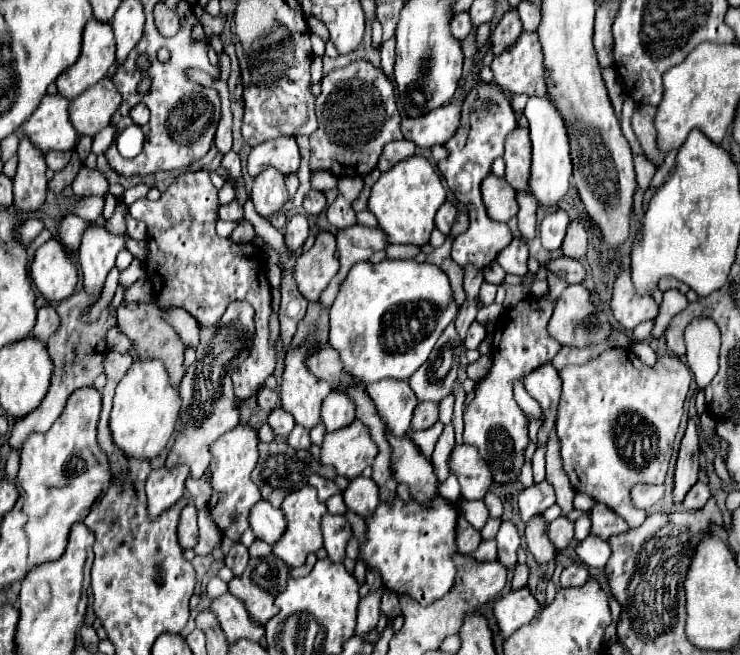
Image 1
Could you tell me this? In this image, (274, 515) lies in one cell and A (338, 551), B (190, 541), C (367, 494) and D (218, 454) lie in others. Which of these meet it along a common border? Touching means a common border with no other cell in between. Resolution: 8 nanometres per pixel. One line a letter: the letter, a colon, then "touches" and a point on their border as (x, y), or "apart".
A: apart
B: apart
C: apart
D: touches (249, 512)

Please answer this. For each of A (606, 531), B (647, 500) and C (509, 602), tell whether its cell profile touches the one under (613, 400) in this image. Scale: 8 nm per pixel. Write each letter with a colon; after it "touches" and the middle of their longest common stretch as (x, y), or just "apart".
A: touches (614, 513)
B: touches (630, 493)
C: apart

